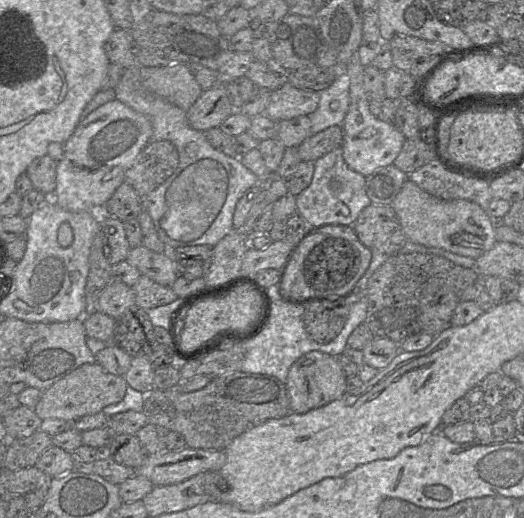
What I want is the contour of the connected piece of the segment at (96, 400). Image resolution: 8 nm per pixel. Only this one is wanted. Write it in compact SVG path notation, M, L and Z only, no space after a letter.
M95 362L82 365L43 391L28 386L18 398L20 405L33 408L42 422L46 419L75 421L83 416L101 413L105 407L121 402L127 388L124 376L111 374Z

